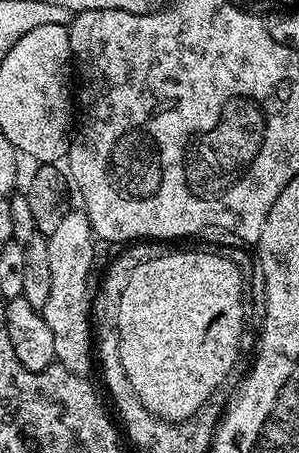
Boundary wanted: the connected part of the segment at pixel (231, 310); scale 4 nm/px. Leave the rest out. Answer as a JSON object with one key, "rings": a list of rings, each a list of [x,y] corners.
{"rings":[[[176,250],[173,254],[160,254],[157,258],[137,261],[136,267],[129,272],[128,286],[122,292],[122,300],[118,304],[118,332],[120,333],[120,356],[122,368],[126,372],[126,380],[130,380],[130,388],[138,396],[138,400],[155,418],[164,422],[181,422],[186,420],[198,408],[206,404],[206,400],[215,390],[221,389],[228,378],[228,373],[236,366],[236,357],[240,354],[240,337],[244,334],[244,290],[246,284],[238,276],[238,268],[226,260],[223,253],[207,254],[204,250]]]}

